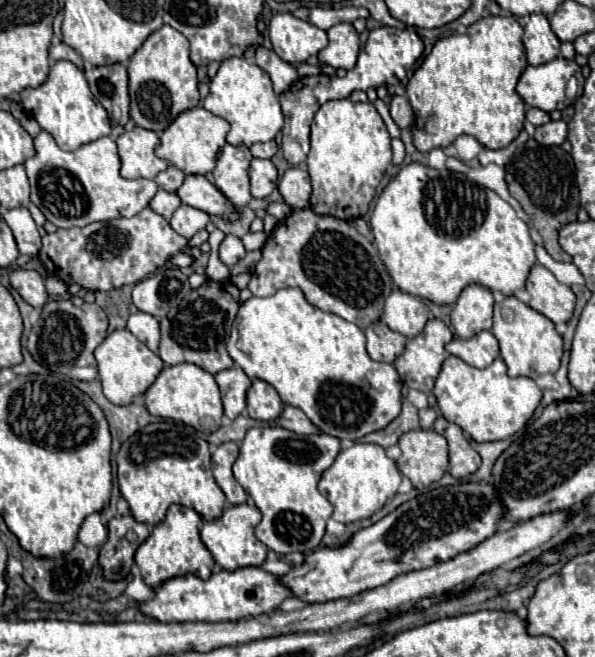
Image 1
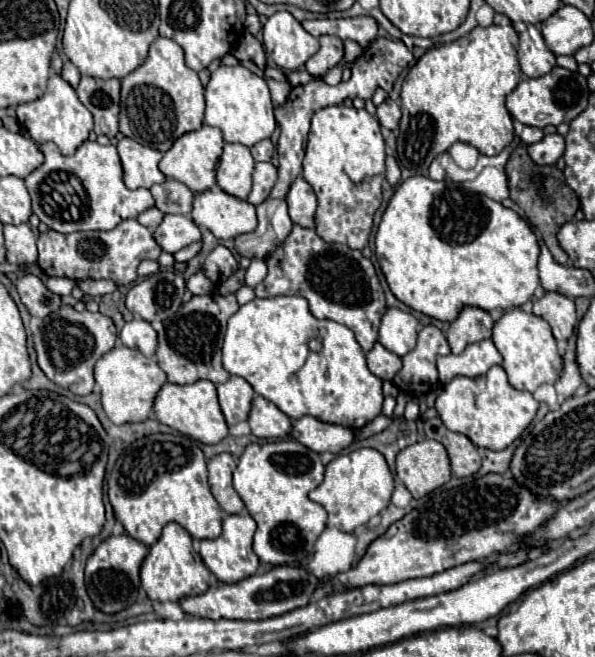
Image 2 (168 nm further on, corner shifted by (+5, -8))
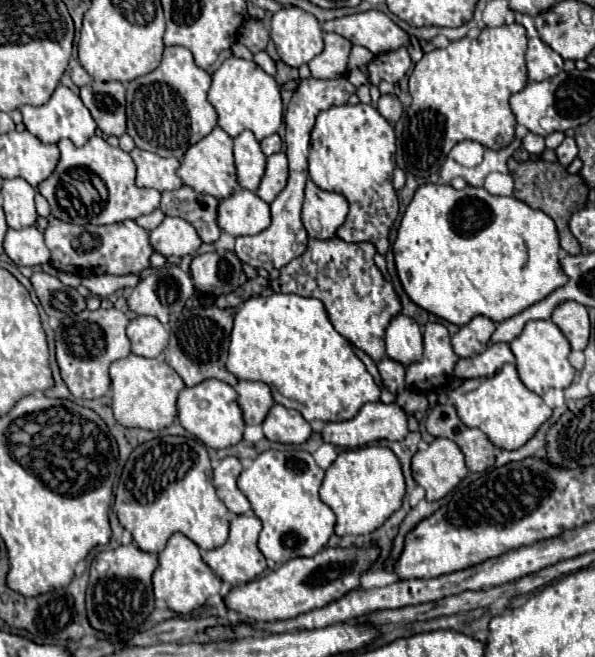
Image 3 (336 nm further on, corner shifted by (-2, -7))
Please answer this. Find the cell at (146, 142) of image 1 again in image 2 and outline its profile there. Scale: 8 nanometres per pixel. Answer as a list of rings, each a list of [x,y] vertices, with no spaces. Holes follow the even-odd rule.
[[[129,137],[117,143],[121,165],[123,165],[123,181],[129,189],[151,187],[155,183],[163,183],[165,175],[157,169],[161,153],[157,149],[149,149]]]

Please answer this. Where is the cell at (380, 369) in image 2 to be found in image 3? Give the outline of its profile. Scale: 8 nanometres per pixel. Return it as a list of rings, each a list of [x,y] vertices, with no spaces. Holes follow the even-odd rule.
[[[384,358],[384,360],[380,360],[380,364],[378,364],[378,372],[380,372],[380,376],[382,376],[382,386],[384,386],[390,394],[398,396],[398,394],[404,392],[404,388],[406,388],[406,382],[404,382],[404,372],[406,372],[406,368],[404,368],[400,362],[390,360],[390,358]]]

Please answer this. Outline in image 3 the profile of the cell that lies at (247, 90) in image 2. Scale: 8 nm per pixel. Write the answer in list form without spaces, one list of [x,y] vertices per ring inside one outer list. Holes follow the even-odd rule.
[[[230,56],[220,64],[220,68],[212,74],[212,86],[208,90],[208,102],[218,112],[218,126],[230,134],[238,136],[244,128],[252,130],[256,140],[262,140],[274,134],[282,124],[282,98],[278,82],[266,74],[254,60],[234,58]]]

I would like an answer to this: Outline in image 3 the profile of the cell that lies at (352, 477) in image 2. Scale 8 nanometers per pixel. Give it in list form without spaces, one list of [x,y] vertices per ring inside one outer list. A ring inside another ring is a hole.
[[[362,446],[354,450],[344,450],[326,470],[320,498],[336,514],[336,534],[362,536],[372,534],[380,528],[400,506],[406,494],[406,484],[402,476],[400,462],[396,454],[386,446]]]

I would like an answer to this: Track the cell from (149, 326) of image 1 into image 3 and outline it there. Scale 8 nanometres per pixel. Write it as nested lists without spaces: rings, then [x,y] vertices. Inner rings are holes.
[[[138,316],[128,324],[132,352],[144,358],[158,358],[168,344],[168,330],[154,316]]]

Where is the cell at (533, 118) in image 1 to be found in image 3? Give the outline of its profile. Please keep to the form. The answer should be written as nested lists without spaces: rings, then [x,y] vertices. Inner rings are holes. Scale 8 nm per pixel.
[[[528,132],[528,134],[524,136],[522,146],[524,146],[524,150],[526,150],[528,154],[532,154],[532,156],[540,156],[540,154],[546,150],[544,138],[538,136],[538,134],[532,134],[532,132]]]

